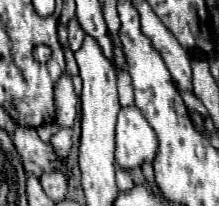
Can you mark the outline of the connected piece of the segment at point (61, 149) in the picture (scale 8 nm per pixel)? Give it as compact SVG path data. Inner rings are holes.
M61 128L55 136L51 136L51 148L55 148L55 156L67 158L71 150L71 136L73 136L71 128Z

